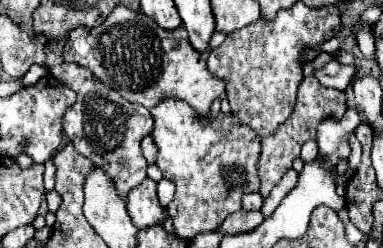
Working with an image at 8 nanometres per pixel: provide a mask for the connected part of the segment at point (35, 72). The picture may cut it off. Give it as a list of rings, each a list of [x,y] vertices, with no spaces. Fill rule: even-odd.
[[[32,65],[30,69],[28,69],[28,73],[22,77],[22,83],[28,87],[28,85],[34,85],[36,81],[40,81],[42,77],[46,75],[46,69],[42,67],[42,65]]]

